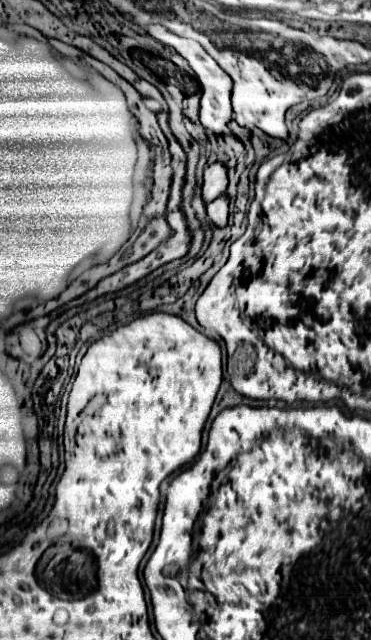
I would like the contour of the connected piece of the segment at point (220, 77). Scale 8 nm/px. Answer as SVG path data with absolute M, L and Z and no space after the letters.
M148 26L146 28L148 34L152 34L158 42L166 44L166 46L172 46L180 56L184 56L188 60L188 64L192 66L198 82L200 82L200 88L202 88L202 100L200 100L200 122L202 126L208 130L208 132L214 132L214 134L222 134L226 132L226 124L232 120L232 106L230 106L230 90L232 90L232 80L230 76L208 56L208 52L194 40L186 40L186 38L180 38L172 32L168 32L164 26Z

